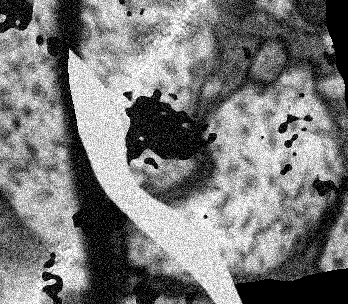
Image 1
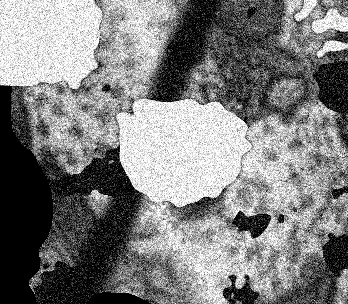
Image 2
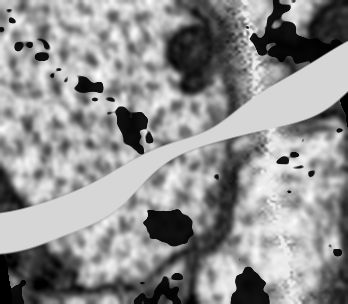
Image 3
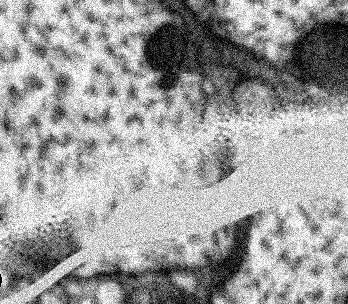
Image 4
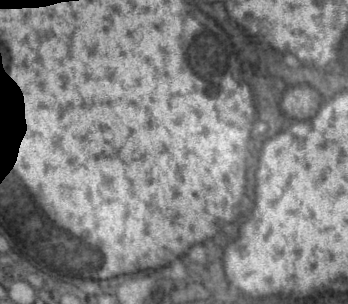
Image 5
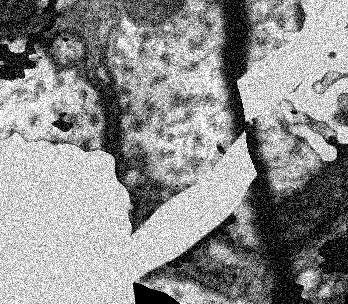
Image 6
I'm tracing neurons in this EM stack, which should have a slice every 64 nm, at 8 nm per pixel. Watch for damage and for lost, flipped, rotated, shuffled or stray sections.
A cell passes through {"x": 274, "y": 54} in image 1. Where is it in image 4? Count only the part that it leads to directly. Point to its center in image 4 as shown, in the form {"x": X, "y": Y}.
{"x": 253, "y": 98}

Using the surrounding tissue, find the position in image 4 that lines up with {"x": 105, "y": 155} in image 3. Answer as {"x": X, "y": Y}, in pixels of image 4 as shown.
{"x": 79, "y": 157}

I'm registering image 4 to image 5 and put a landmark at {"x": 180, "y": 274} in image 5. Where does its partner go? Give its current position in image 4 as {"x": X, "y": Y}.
{"x": 164, "y": 286}

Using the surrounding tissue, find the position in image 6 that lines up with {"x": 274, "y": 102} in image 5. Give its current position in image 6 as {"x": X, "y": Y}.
{"x": 91, "y": 51}

